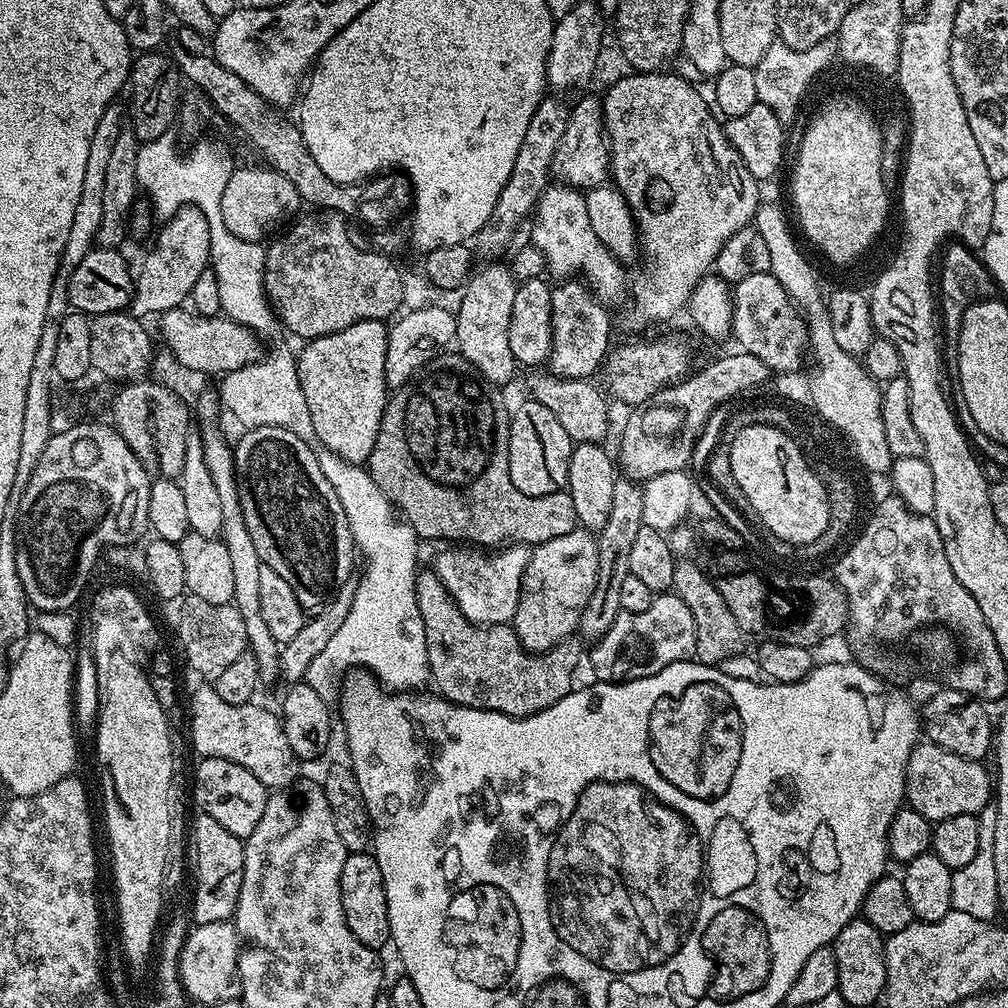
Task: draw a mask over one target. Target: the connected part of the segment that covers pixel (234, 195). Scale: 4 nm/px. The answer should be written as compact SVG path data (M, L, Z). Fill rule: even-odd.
M268 166L233 169L222 192L222 220L227 230L243 241L263 241L264 236L284 218L302 206L296 186L287 176Z

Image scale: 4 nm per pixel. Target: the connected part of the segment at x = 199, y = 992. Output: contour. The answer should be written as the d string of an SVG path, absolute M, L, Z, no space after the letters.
M231 919L196 924L189 931L182 946L180 978L189 997L204 1006L214 1002L226 1002L240 996L240 954L242 951L241 933Z

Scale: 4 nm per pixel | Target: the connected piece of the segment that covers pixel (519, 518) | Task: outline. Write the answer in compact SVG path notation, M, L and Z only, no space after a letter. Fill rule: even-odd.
M440 354L435 358L428 361L426 367L413 379L411 382L404 385L403 388L395 389L389 395L388 404L384 408L384 417L382 418L382 422L380 423L380 429L378 430L378 438L374 442L374 450L370 454L370 458L366 462L366 467L368 469L369 474L374 478L374 482L379 486L380 489L388 496L388 499L391 501L393 505L397 509L401 508L404 513L402 513L403 519L411 526L413 530L415 530L417 537L420 540L434 540L437 542L443 542L443 540L448 540L444 542L467 542L472 546L483 546L488 550L496 550L501 546L535 546L541 544L542 542L550 542L550 538L558 538L562 534L570 534L573 530L577 528L576 515L574 514L574 502L570 498L570 494L568 491L563 492L555 492L554 494L546 494L545 496L531 496L530 494L522 494L522 490L518 490L518 486L514 486L514 482L510 482L510 458L508 457L508 433L502 427L502 424L499 424L496 421L496 404L494 401L488 397L488 392L485 385L482 383L482 377L477 372L475 366L473 366L467 358L462 356L461 354L454 354L454 356L444 356L448 354Z

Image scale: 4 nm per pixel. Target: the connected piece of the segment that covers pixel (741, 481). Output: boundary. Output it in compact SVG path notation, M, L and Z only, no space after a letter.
M749 422L744 429L741 427L730 446L730 470L734 470L734 478L738 481L738 486L742 486L742 494L746 494L750 506L758 514L760 524L769 533L792 545L814 542L814 538L818 538L818 534L822 534L822 530L826 530L828 525L828 499L824 484L812 467L805 449L803 452L799 446L795 439L782 430L755 422Z

